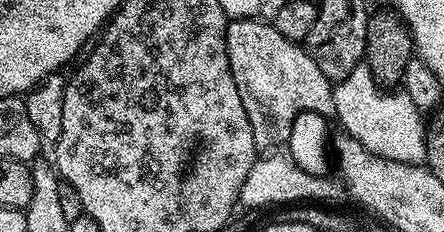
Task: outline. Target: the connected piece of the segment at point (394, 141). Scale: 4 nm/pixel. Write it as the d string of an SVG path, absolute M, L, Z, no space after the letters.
M366 63L358 64L344 80L338 81L334 85L331 97L335 107L334 119L339 120L340 126L343 127L340 129L346 135L357 138L357 142L361 142L365 150L386 160L400 160L406 164L423 164L426 161L427 129L424 113L420 112L417 106L413 106L413 98L409 98L406 92L388 90L381 86L375 75L367 69Z

